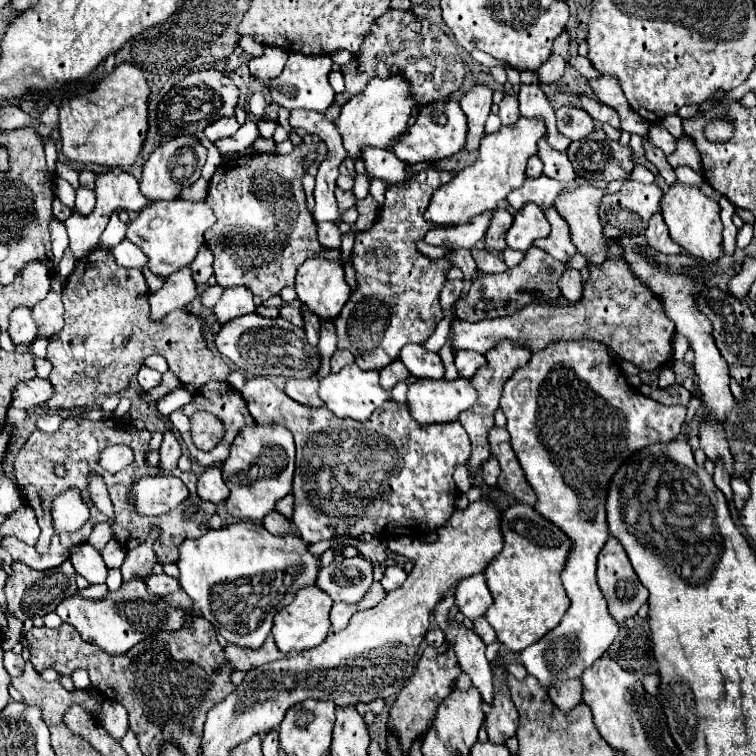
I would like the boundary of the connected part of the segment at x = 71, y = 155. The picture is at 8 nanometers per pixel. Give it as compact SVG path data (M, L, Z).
M118 64L96 90L86 96L64 100L60 106L60 148L70 162L100 164L110 168L132 166L148 134L150 86L144 72L134 64Z

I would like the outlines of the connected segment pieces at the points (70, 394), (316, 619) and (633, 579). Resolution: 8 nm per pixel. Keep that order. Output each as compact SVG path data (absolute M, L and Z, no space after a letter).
M94 248L90 256L76 262L62 290L64 328L52 334L48 342L46 358L54 366L48 376L54 386L54 396L46 404L48 408L84 408L100 396L126 390L150 354L164 356L170 370L194 390L202 388L208 380L228 382L230 366L206 346L202 320L190 310L180 308L178 312L170 312L162 324L154 324L150 320L148 294L142 270L118 268L108 248Z
M316 584L302 588L302 592L298 592L298 596L294 596L294 602L290 606L286 606L284 610L280 610L274 620L272 634L274 634L276 646L288 654L292 650L304 650L304 648L314 648L314 646L322 644L326 634L330 632L332 604L334 602L330 600L330 596L326 596L326 592L322 592Z
M610 536L610 540L604 544L604 548L598 554L598 586L608 602L610 614L616 618L618 624L632 618L648 598L648 592L644 590L642 582L638 580L628 556L626 556L626 550L622 548L622 544L618 544L618 540L614 536Z

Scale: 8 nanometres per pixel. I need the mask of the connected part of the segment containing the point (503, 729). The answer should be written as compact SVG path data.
M496 658L492 662L492 672L494 672L494 700L490 704L490 710L486 712L484 728L488 732L490 742L506 744L510 738L516 736L518 712L514 708L514 702L510 700L506 662L502 658Z

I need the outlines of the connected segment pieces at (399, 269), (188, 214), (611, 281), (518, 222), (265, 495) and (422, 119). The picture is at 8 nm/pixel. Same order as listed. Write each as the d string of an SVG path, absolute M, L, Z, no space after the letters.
M424 170L410 180L410 184L402 184L402 188L388 188L386 200L382 204L382 210L370 230L358 232L354 240L354 250L350 254L350 262L356 270L358 290L352 292L350 300L338 314L338 320L334 320L336 334L338 334L338 348L346 348L354 354L356 364L362 370L382 370L390 362L394 362L402 350L402 346L410 342L422 344L432 336L438 322L444 320L444 310L440 304L440 292L446 282L446 274L452 268L452 262L448 258L426 258L418 252L416 242L422 240L434 224L426 224L424 212L428 208L430 196L448 180L452 180L456 172L446 170Z
M182 198L162 200L158 204L146 206L128 224L126 238L144 250L144 254L150 260L148 262L150 270L154 274L166 278L166 276L178 272L180 268L188 266L196 258L200 246L204 244L204 234L206 234L206 230L210 230L214 226L214 220L216 220L214 210L210 210L206 200L200 200L200 202L190 202L190 200L182 200Z
M606 260L602 268L588 268L590 276L582 282L584 294L576 304L530 304L514 316L482 320L482 322L454 322L452 350L474 350L486 354L500 340L514 340L532 354L558 340L596 340L614 350L622 360L632 362L642 372L654 372L674 360L672 338L676 334L674 322L666 316L662 300L620 260Z
M524 204L522 210L516 212L514 222L506 234L506 244L512 250L526 252L534 240L546 238L550 234L550 224L544 216L544 210L538 204Z
M252 426L242 428L230 446L230 456L224 462L222 476L230 488L226 510L238 520L262 522L274 510L276 502L292 490L294 476L294 440L286 428L280 426Z
M440 100L422 106L416 118L412 120L412 126L402 136L398 136L398 140L394 140L394 144L390 144L388 150L392 150L400 160L406 160L406 164L418 164L422 160L432 162L464 150L466 136L468 136L466 116L460 104L456 100Z

